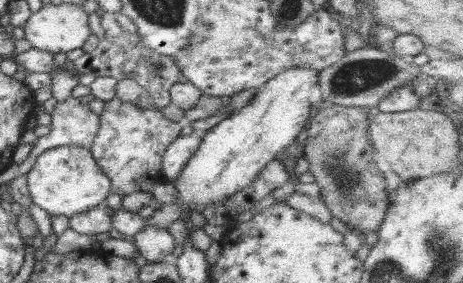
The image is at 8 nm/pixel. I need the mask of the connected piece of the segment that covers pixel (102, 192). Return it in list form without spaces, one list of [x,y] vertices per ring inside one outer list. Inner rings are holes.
[[[60,145],[46,149],[35,159],[27,176],[27,187],[32,201],[51,216],[72,217],[76,213],[86,213],[94,207],[106,207],[106,198],[111,193],[110,179],[97,165],[87,147]]]

